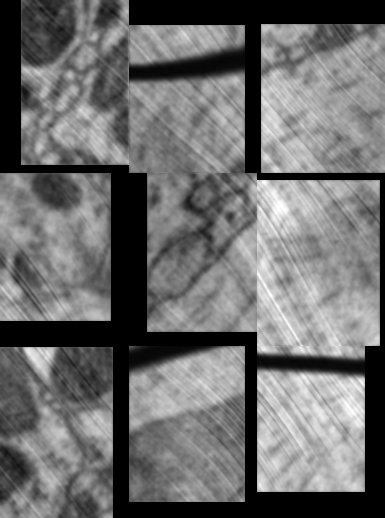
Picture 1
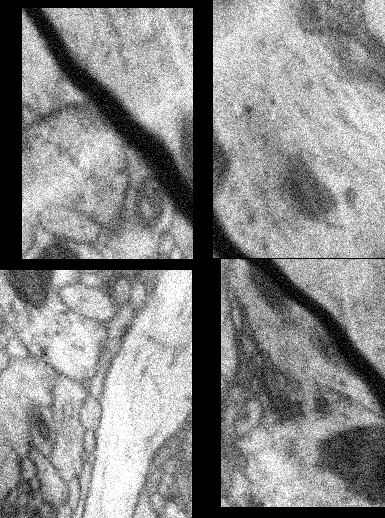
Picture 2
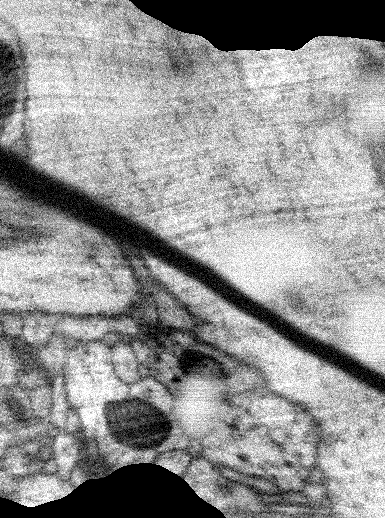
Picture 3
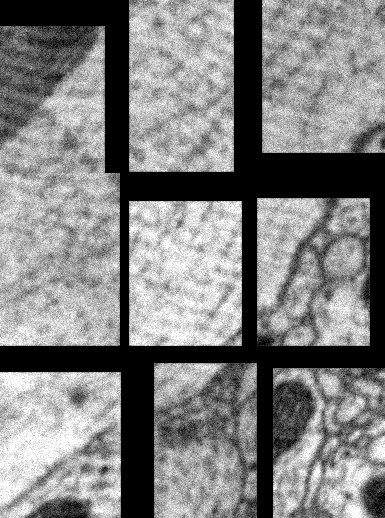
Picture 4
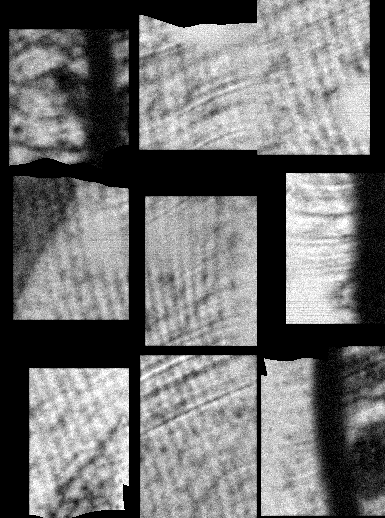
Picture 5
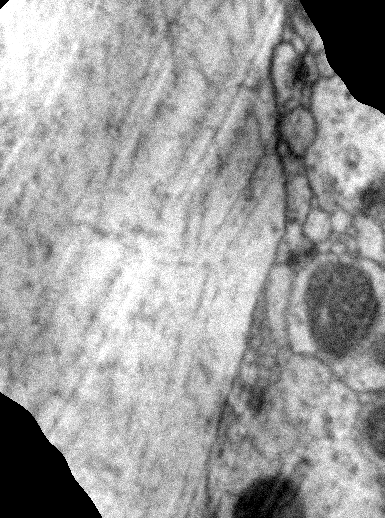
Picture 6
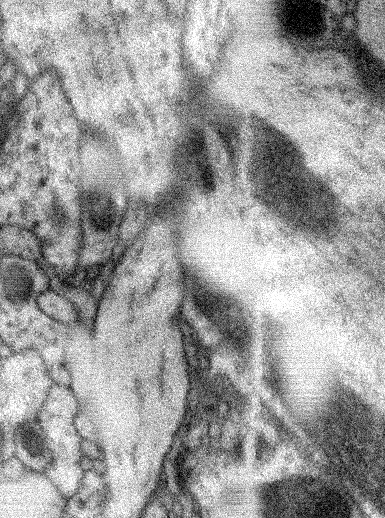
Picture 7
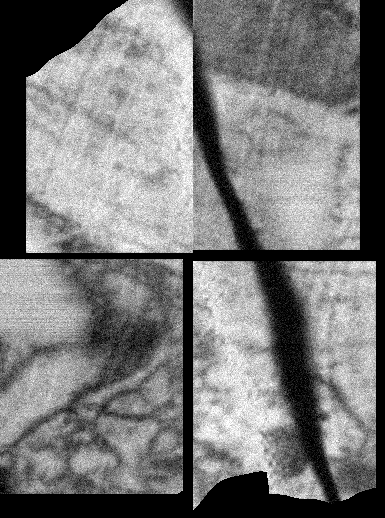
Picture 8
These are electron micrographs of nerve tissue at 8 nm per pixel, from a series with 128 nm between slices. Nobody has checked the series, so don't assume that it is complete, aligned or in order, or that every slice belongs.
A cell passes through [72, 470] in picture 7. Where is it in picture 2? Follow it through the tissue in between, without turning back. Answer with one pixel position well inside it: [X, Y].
[67, 457]

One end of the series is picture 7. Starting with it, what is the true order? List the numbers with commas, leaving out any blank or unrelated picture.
7, 2, 3, 8, 4, 6, 5, 1

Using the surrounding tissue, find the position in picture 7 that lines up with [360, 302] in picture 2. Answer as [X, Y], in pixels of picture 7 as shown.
[350, 287]

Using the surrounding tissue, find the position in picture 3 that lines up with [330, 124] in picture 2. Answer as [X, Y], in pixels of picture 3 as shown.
[332, 182]

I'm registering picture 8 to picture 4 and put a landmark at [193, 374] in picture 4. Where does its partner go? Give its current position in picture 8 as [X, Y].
[147, 248]

